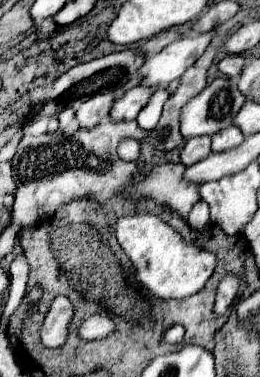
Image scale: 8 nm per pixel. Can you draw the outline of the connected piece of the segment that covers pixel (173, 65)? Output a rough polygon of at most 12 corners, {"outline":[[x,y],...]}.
{"outline":[[213,32],[187,34],[145,58],[141,84],[157,90],[181,78]]}

